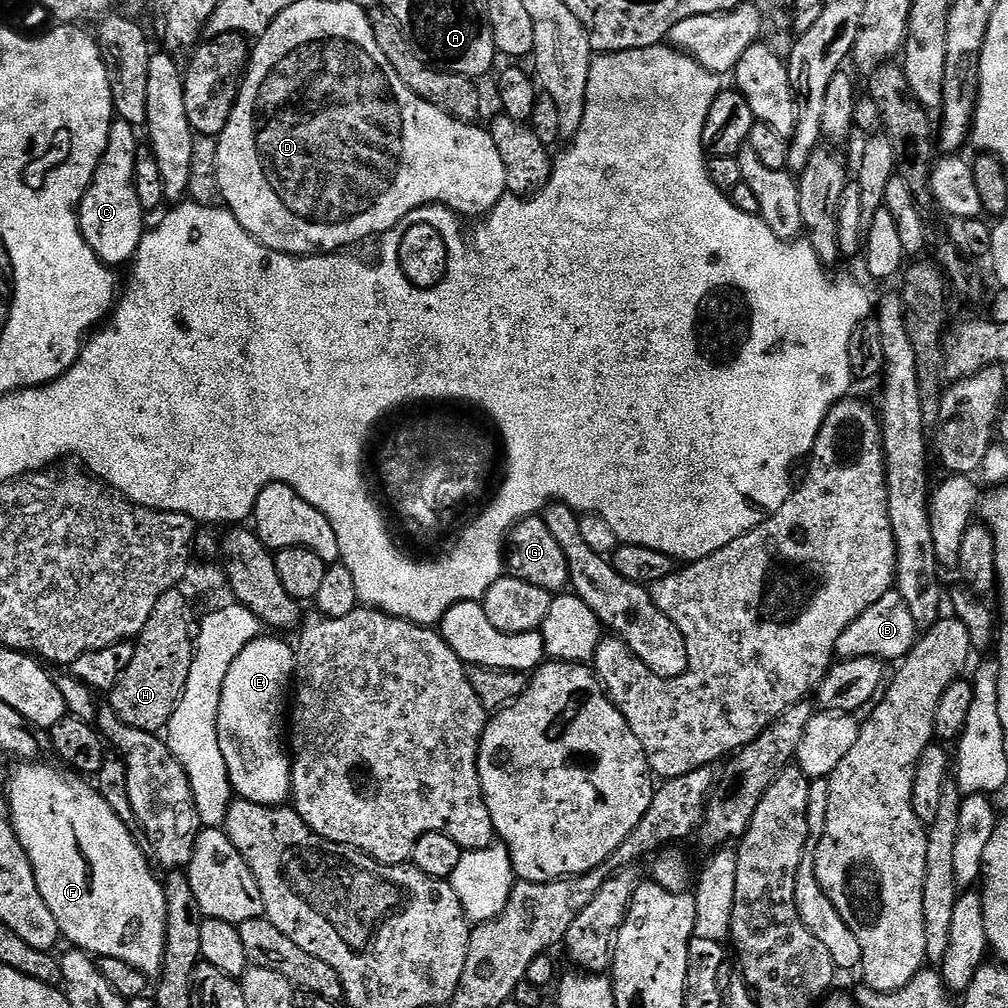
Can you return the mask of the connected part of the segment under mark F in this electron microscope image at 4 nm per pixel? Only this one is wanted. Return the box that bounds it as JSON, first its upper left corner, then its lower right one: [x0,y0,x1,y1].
[8,762,166,978]

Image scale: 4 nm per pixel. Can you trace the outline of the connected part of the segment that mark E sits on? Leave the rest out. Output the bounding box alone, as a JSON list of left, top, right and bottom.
[216,634,296,806]

